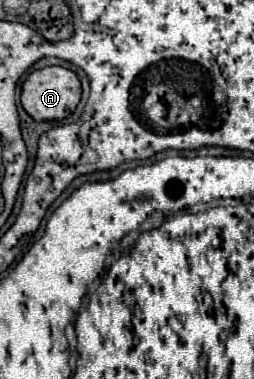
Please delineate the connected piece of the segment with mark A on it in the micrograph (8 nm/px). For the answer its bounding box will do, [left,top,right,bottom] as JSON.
[20,65,82,121]

